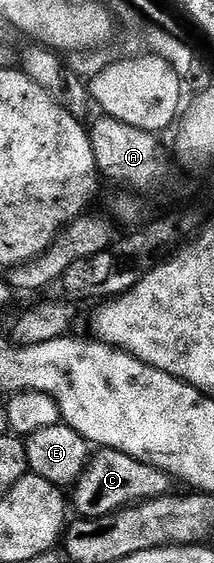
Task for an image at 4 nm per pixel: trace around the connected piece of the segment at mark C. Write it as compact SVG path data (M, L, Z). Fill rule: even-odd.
M100 448L89 459L88 467L81 473L71 489L70 504L76 507L75 515L80 518L96 520L129 504L139 504L143 500L157 500L169 495L170 477L157 468L142 464L126 454L116 452L113 448Z

